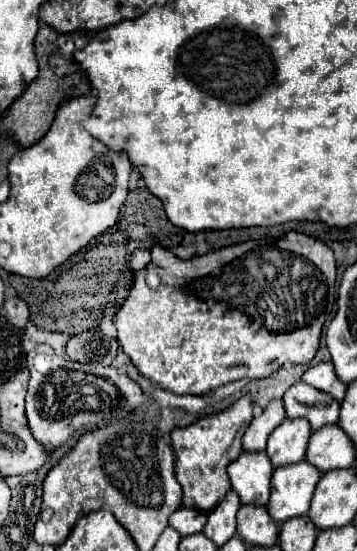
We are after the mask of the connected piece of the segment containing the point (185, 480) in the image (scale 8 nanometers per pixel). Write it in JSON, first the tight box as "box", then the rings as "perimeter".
{"box":[172,397,254,513],"perimeter":[[[242,397],[222,413],[208,415],[204,419],[198,419],[194,425],[186,429],[172,431],[172,449],[176,455],[174,477],[184,489],[182,507],[208,513],[224,499],[224,495],[230,491],[226,467],[232,461],[236,461],[238,455],[242,453],[240,441],[252,417],[254,415],[252,415],[250,397]]]}

